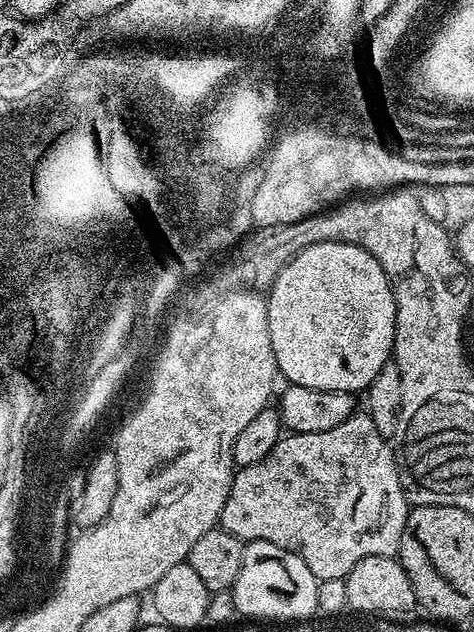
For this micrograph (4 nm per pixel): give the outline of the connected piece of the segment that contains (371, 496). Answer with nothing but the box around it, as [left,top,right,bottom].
[220,410,408,581]

